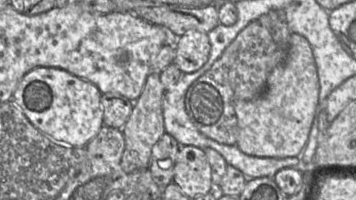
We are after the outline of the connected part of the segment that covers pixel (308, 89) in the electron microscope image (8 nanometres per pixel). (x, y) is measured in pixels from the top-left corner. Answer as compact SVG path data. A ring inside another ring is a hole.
M291 33L287 57L269 74L264 93L251 101L234 102L238 121L236 145L243 153L251 156L297 157L308 140L319 103L319 89L311 45L304 36Z

